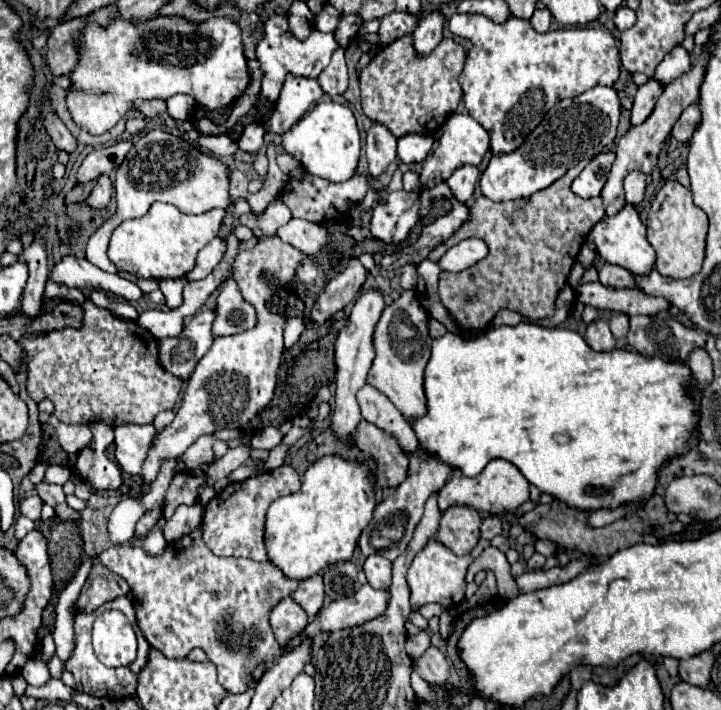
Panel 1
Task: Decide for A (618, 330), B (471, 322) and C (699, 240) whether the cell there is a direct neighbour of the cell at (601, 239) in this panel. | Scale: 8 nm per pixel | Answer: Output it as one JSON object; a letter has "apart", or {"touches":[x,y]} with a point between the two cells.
{"A":"apart","B":{"touches":[592,227]},"C":{"touches":[650,245]}}

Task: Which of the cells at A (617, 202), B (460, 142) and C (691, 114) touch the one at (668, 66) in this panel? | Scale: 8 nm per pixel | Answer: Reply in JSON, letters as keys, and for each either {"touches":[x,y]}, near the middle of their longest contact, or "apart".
{"A":{"touches":[679,75]},"B":"apart","C":"apart"}

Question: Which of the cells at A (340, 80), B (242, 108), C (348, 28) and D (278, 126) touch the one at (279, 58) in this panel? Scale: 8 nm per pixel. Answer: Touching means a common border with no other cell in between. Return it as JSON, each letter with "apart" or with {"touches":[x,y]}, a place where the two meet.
{"A":{"touches":[329,61]},"B":{"touches":[262,74]},"C":{"touches":[336,39]},"D":{"touches":[285,79]}}

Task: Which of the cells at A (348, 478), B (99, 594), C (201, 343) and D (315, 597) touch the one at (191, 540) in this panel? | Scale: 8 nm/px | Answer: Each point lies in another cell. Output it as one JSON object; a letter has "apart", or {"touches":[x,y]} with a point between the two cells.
{"A":{"touches":[282,571]},"B":{"touches":[109,570]},"C":"apart","D":{"touches":[295,589]}}

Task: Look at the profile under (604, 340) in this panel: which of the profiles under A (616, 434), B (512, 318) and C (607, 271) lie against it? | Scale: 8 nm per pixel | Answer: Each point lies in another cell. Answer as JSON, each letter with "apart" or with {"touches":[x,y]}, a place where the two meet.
{"A":{"touches":[595,349]},"B":"apart","C":"apart"}

